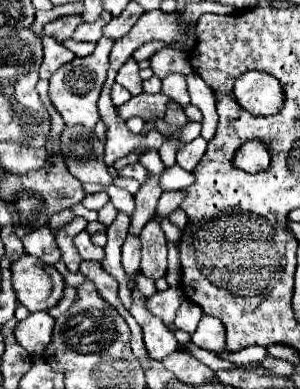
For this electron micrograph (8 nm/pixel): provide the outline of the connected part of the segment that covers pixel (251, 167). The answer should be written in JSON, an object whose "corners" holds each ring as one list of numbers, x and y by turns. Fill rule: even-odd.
{"corners":[[258,140,246,142,244,146,238,148,238,152,234,156,234,166,242,168,244,172,258,174,270,166,270,154,262,142,258,142]]}

